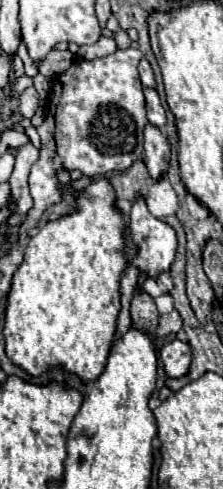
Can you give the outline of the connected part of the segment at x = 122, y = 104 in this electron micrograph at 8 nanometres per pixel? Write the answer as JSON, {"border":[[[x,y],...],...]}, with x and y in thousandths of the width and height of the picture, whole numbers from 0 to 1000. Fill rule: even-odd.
{"border":[[[570,98],[570,102],[516,102],[489,115],[435,119],[435,123],[372,123],[345,119],[327,135],[265,155],[229,164],[229,200],[220,200],[220,229],[193,245],[193,254],[166,262],[184,278],[184,319],[148,335],[139,356],[130,356],[130,389],[148,401],[148,425],[130,429],[121,446],[85,462],[85,479],[112,479],[130,466],[157,466],[175,454],[184,434],[274,409],[265,393],[265,368],[256,368],[256,348],[300,344],[300,348],[363,348],[390,360],[471,360],[507,348],[561,348],[578,344],[605,327],[641,319],[641,262],[659,254],[650,237],[650,200],[641,200],[641,176],[623,164],[614,131],[632,123],[632,106],[614,98]]]}

